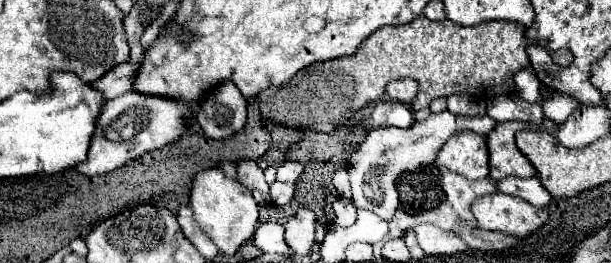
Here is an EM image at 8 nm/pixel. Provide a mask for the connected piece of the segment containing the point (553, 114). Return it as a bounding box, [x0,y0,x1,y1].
[538,93,580,123]

